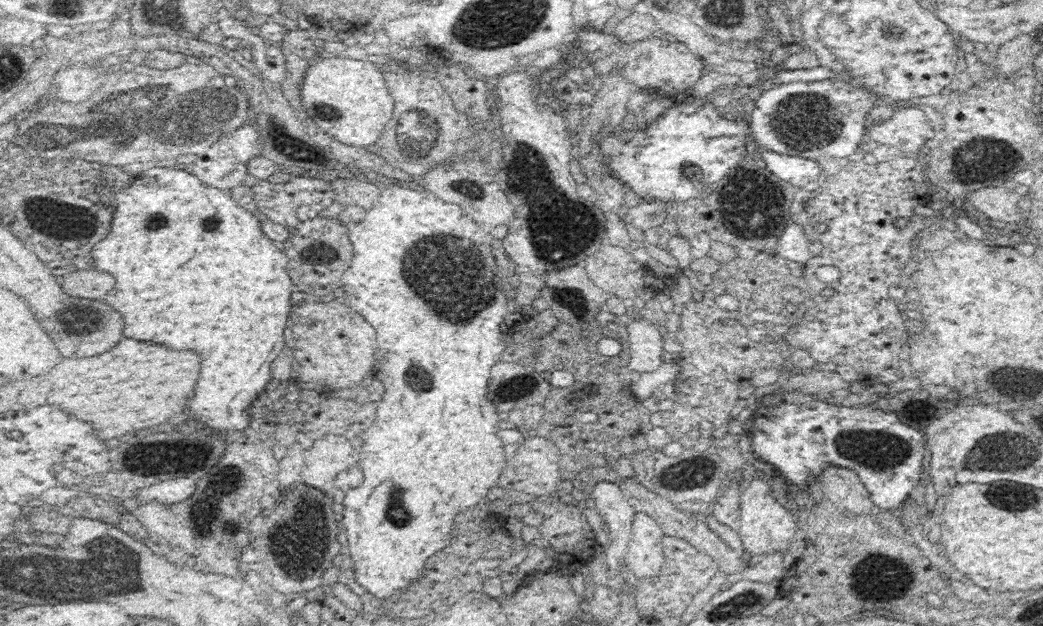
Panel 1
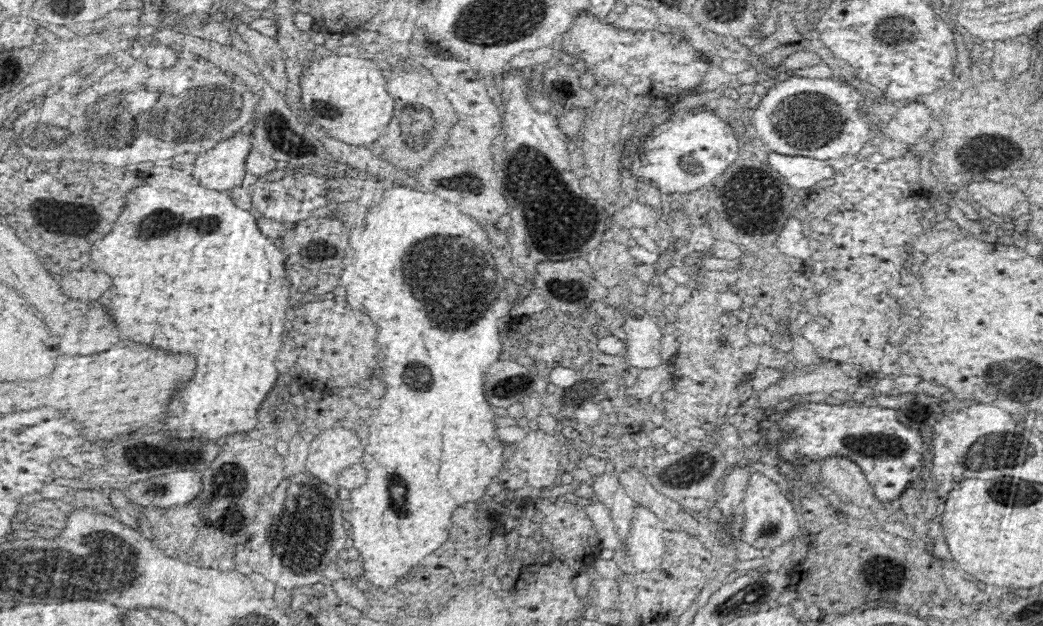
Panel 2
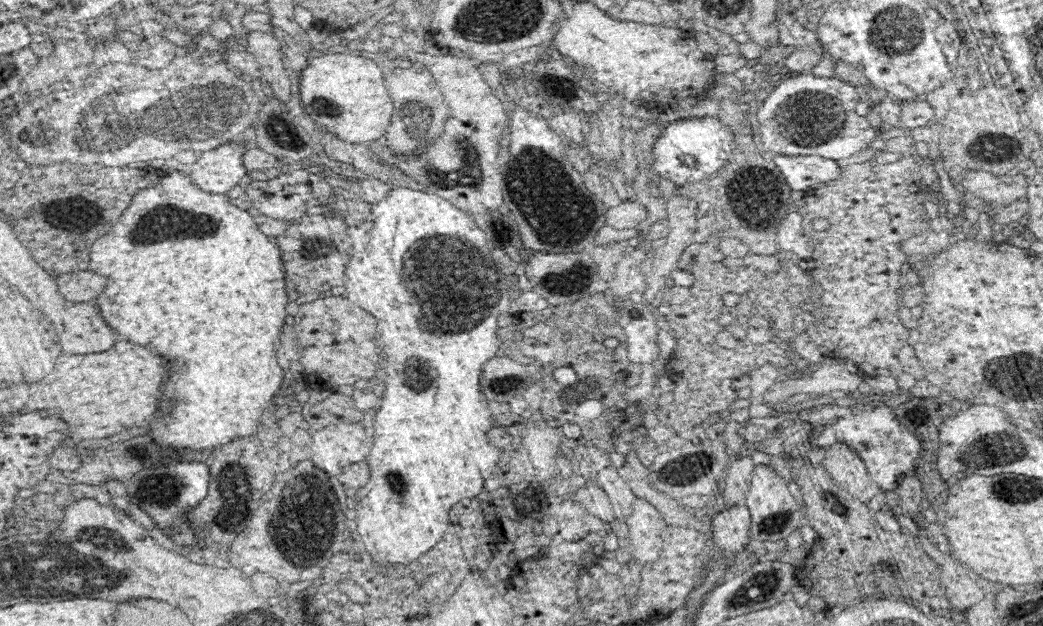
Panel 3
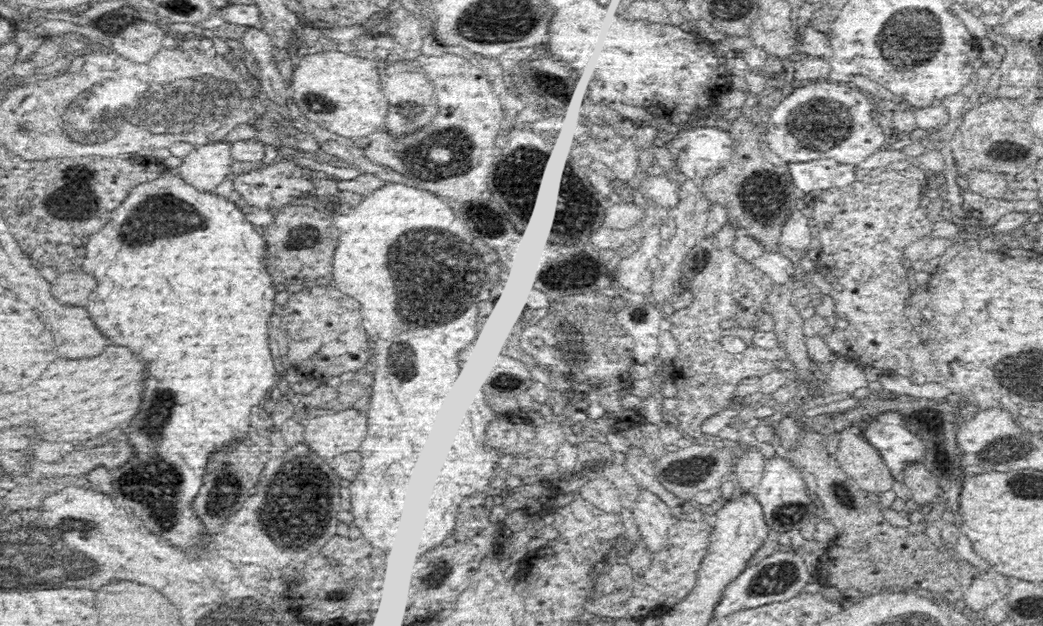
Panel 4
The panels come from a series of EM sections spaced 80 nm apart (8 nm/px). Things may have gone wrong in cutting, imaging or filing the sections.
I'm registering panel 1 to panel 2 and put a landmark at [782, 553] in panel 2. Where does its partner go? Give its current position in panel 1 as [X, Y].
[782, 553]

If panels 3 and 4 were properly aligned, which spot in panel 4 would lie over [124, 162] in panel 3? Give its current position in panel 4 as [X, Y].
[115, 155]

